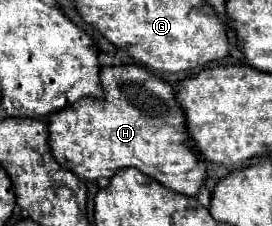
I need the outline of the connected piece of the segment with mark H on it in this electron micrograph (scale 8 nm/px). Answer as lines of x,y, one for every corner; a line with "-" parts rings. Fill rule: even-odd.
135,64
105,66
101,68
101,80
105,92
103,100
83,98
73,106
67,106
65,110
49,116
49,144
55,160
61,162
61,166
69,168
73,174
77,174
81,180
113,178
117,170
133,166
143,174
157,178
157,182
169,186
169,190
177,190
185,196
195,196
205,184
207,168
199,162
197,152
189,142
189,134
185,134
185,110
177,102
173,86
157,78
147,68

